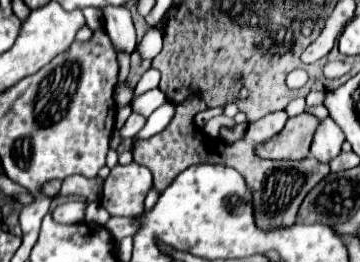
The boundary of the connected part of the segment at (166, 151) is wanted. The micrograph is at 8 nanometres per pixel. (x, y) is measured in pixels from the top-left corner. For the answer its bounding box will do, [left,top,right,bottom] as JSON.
[133,94,329,230]

